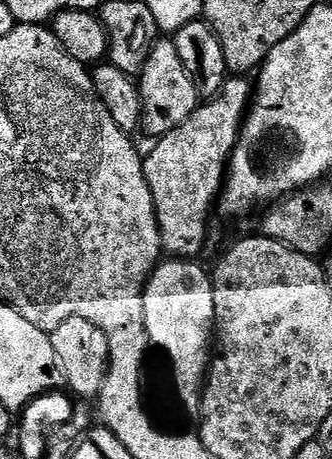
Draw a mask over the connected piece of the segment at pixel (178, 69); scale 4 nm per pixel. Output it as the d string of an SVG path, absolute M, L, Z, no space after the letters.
M156 41L151 47L149 56L143 65L143 71L137 76L137 85L143 101L142 129L158 140L164 134L173 132L181 124L185 124L188 116L201 105L199 90L193 84L189 72L185 72L185 64L181 64L181 56L177 56L174 41Z

